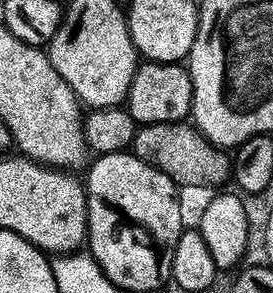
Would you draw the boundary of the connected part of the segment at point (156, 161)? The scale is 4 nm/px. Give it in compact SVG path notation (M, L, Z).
M187 121L141 125L132 140L130 150L146 165L167 174L170 180L180 188L184 186L216 186L215 188L218 188L226 180L228 182L232 174L232 162L229 155L204 139L197 128Z

